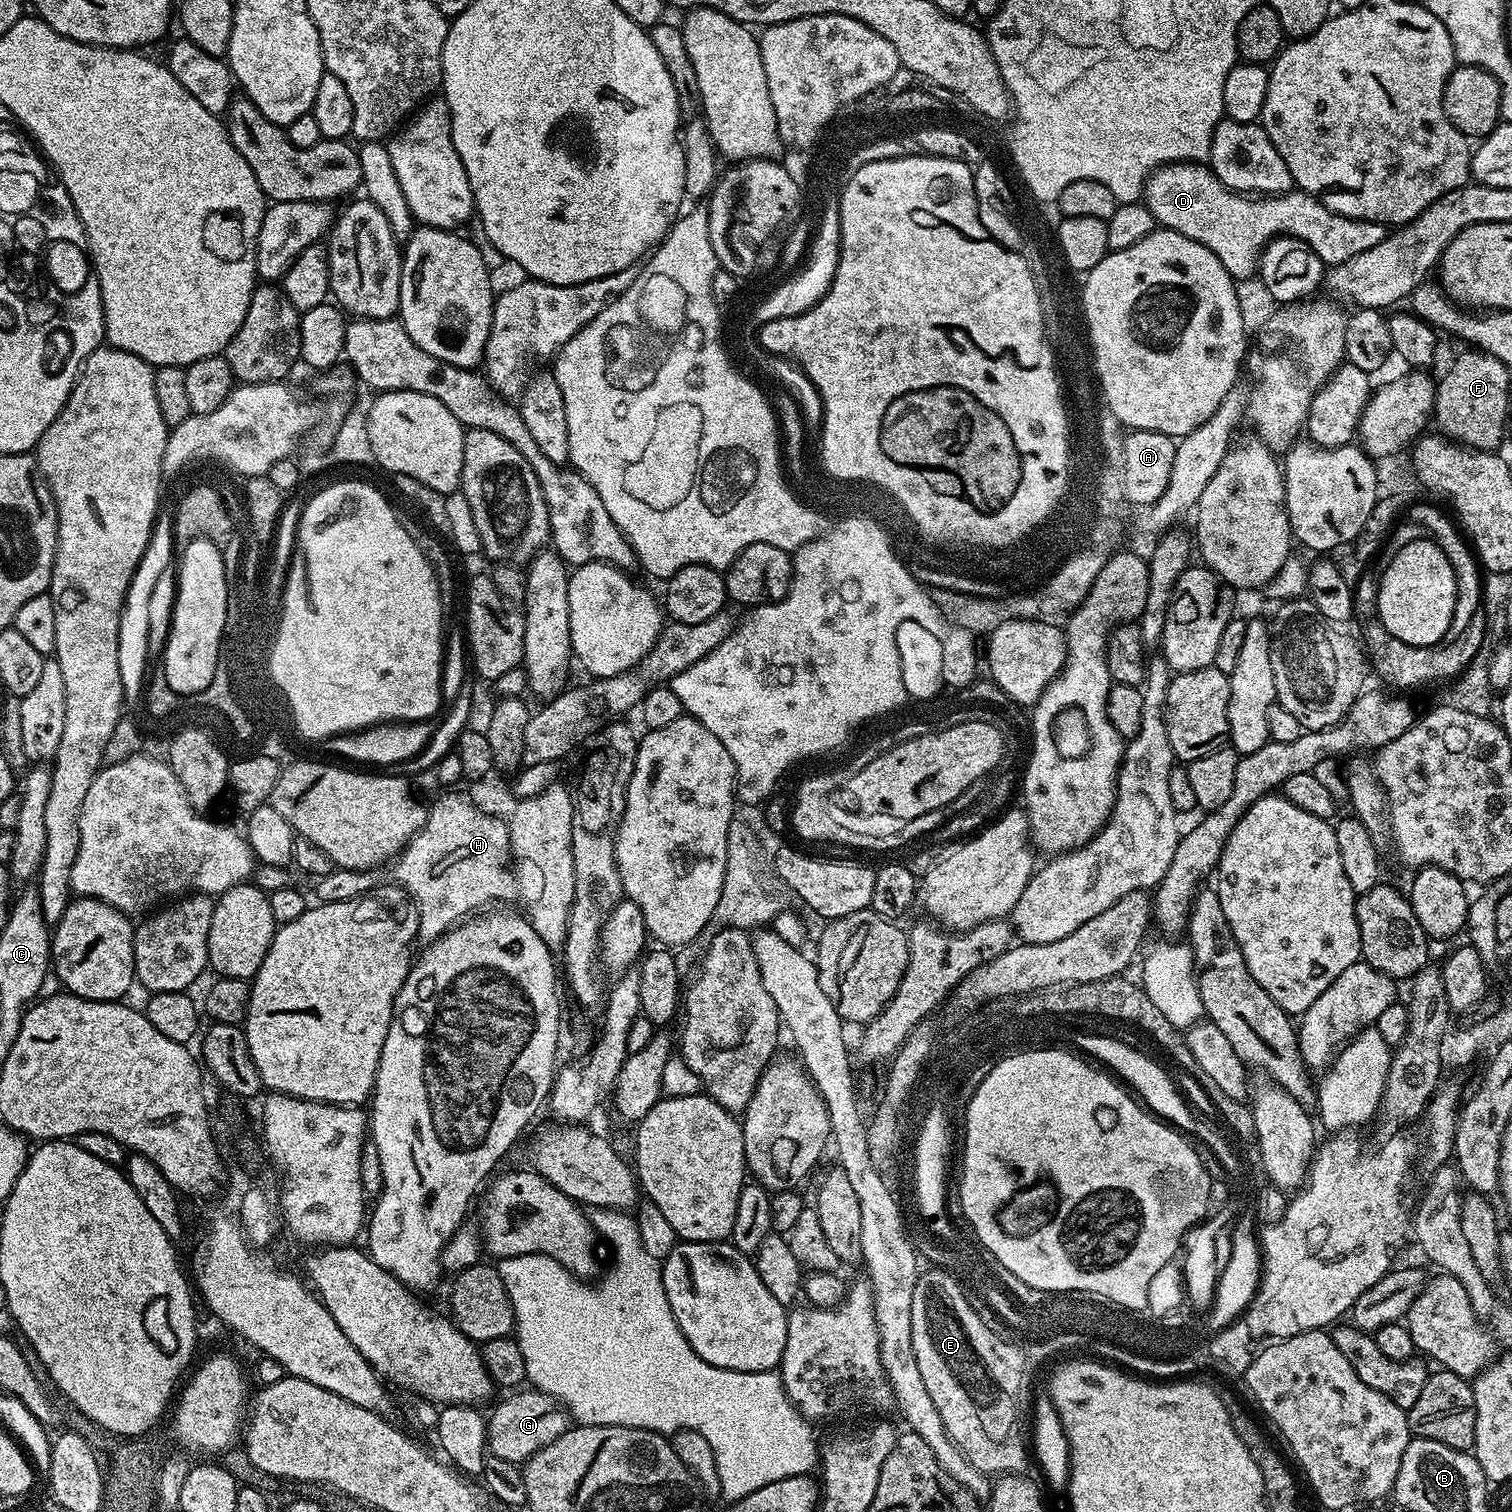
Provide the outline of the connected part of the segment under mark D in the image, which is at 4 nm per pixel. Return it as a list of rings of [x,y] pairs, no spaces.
[[[1204,162],[1157,168],[1144,183],[1142,203],[1154,214],[1159,227],[1186,234],[1186,238],[1209,248],[1237,282],[1257,275],[1264,248],[1278,236],[1293,236],[1306,242],[1326,266],[1331,266],[1378,246],[1390,234],[1387,224],[1339,216],[1322,206],[1320,200],[1299,190],[1263,198],[1234,192]]]

